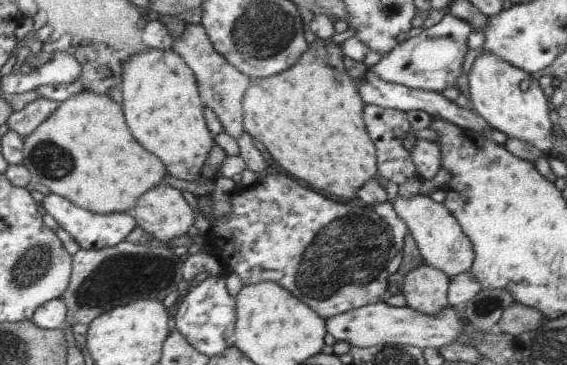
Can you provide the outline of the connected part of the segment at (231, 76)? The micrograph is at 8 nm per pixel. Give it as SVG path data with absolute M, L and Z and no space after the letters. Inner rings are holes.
M188 24L184 35L173 39L171 49L174 49L174 52L180 55L188 68L192 70L204 107L212 109L220 120L224 131L237 140L243 133L242 99L248 90L250 77L238 71L234 66L230 66L226 59L216 52L201 24Z

